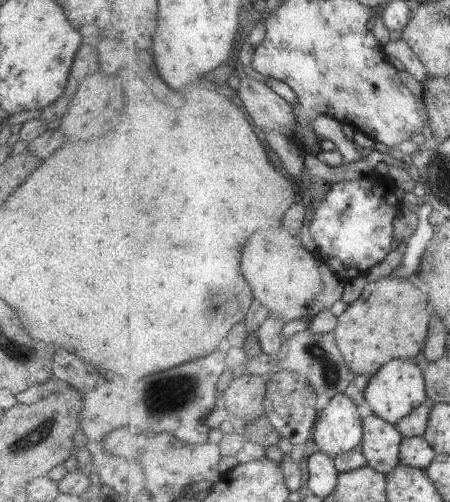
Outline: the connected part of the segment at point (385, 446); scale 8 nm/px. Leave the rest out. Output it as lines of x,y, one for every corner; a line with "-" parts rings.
371,411
365,413
364,419
365,439
361,449
369,466
390,476
402,463
401,449
406,438
397,426

